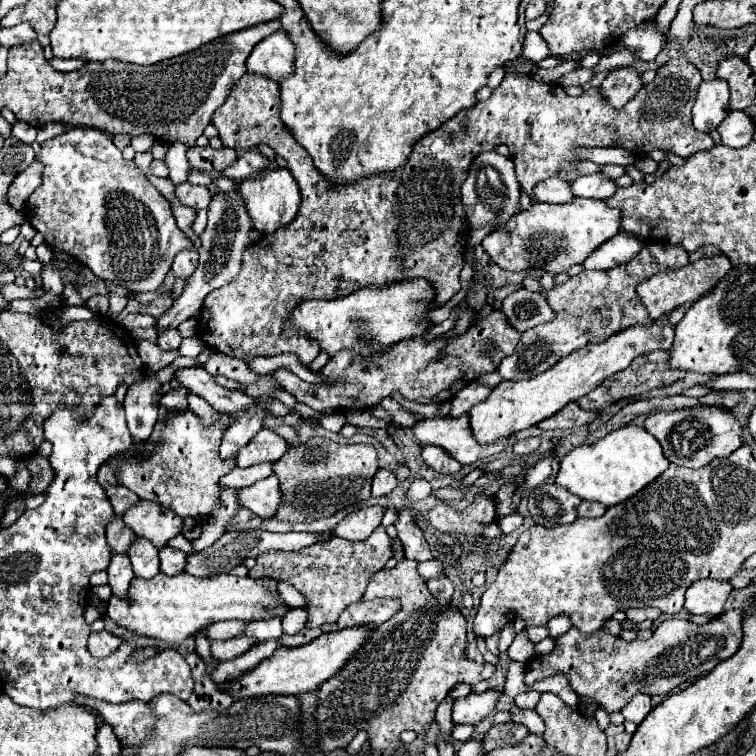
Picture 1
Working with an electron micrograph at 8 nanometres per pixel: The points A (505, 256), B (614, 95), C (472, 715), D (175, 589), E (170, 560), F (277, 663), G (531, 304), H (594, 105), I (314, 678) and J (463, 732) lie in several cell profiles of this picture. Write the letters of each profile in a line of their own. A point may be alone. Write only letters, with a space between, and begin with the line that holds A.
A
B
C
D
E
F I
G
H
J

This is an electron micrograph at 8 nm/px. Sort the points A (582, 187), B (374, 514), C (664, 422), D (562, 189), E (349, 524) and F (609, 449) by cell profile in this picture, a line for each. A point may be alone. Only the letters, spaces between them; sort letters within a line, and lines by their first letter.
A
B E
C
D
F

